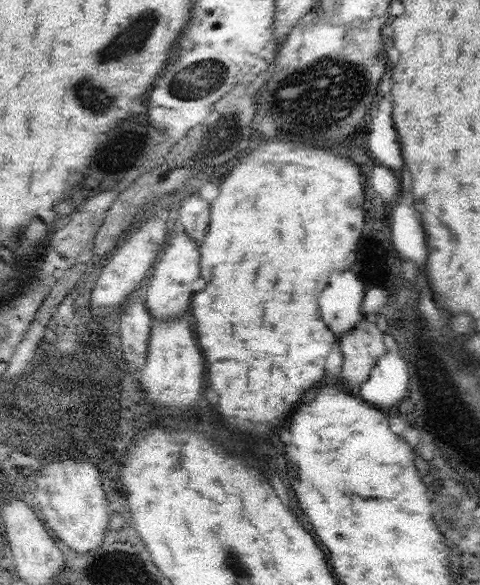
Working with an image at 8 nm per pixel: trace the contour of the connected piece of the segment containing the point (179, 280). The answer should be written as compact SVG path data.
M178 228L176 232L170 234L168 244L164 246L164 252L158 256L158 260L152 266L150 272L150 280L148 280L148 288L144 292L144 304L152 316L152 320L176 320L182 318L184 314L188 314L188 304L192 302L192 282L198 278L198 244L182 230Z

